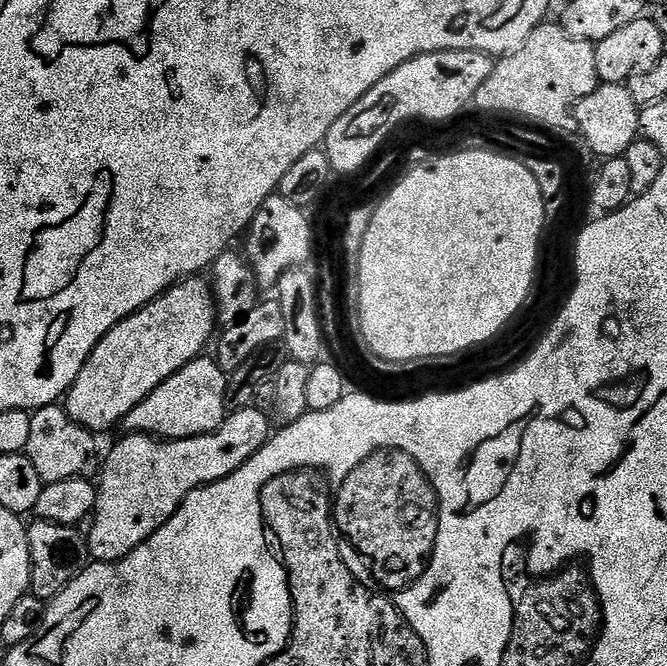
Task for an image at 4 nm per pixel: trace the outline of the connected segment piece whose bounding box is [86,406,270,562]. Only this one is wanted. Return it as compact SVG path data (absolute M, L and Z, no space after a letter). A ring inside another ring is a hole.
M255 406L251 408L243 408L237 412L229 411L228 415L225 416L222 426L218 426L218 430L214 430L210 434L202 434L201 436L195 436L194 438L186 438L185 440L162 440L154 436L146 436L143 434L128 434L123 438L125 440L120 440L112 449L108 452L108 457L103 457L102 467L99 469L98 477L98 487L96 489L96 507L90 517L90 525L92 524L92 529L87 529L86 539L88 542L88 555L93 561L96 562L111 562L113 560L121 560L126 558L126 554L130 554L138 546L142 546L142 542L146 542L146 538L150 538L155 534L156 531L168 521L175 512L180 509L182 502L188 495L194 490L198 490L202 486L207 484L213 484L218 482L222 478L226 478L230 474L234 474L234 470L238 470L249 460L250 457L257 452L264 443L270 438L270 416L267 411L261 410Z

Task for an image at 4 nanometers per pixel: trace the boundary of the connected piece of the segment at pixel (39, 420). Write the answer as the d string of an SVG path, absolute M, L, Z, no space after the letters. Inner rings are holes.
M54 403L45 408L37 408L32 413L30 442L26 442L23 455L34 462L34 470L38 470L38 478L42 478L44 484L66 482L79 476L88 478L98 468L96 440L97 437L89 428L83 428L74 422L74 418L70 418L67 407Z

